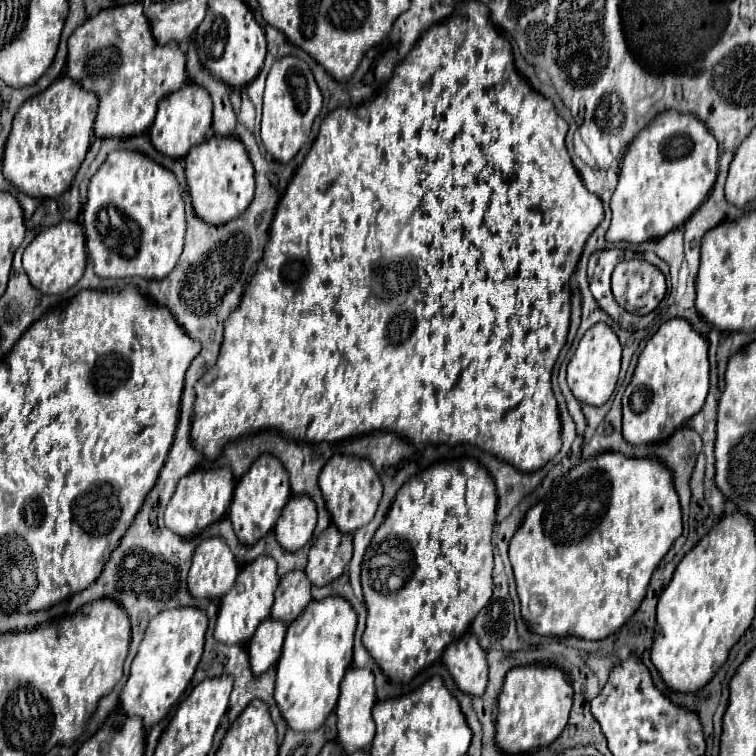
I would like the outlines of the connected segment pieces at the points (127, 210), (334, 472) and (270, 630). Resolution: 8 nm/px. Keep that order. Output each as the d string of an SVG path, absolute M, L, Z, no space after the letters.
M133 150L111 152L91 178L83 210L87 252L101 278L165 278L179 260L185 238L185 202L175 174Z
M335 454L321 470L319 488L327 502L327 510L333 518L333 524L337 524L337 528L341 528L341 532L347 532L347 534L353 534L357 528L363 528L365 524L369 524L381 500L379 474L369 460L359 456Z
M265 618L259 626L257 632L253 634L249 642L249 652L251 652L251 672L255 676L263 674L267 668L271 668L279 656L281 656L281 646L285 640L287 624L279 622L275 618Z

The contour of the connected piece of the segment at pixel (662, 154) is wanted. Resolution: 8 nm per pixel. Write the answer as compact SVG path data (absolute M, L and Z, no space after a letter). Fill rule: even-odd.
M677 110L659 112L629 144L619 170L619 184L611 198L611 226L607 230L609 242L641 244L645 240L661 238L687 222L687 218L705 202L717 178L717 140L709 128L695 114L681 114Z

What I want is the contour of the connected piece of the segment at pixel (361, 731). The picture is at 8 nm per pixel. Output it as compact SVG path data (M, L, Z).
M349 668L343 682L341 682L341 696L335 708L337 714L337 730L339 730L339 744L345 748L345 752L357 752L367 750L365 746L371 744L375 736L375 724L371 718L371 708L377 702L375 696L375 684L373 684L373 672L369 668Z

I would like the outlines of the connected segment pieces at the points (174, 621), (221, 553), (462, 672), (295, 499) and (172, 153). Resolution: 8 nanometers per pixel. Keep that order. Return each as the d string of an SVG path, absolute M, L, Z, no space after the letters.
M175 608L157 614L139 644L139 652L131 662L129 680L121 692L121 708L127 716L143 718L145 728L167 716L171 706L189 686L203 654L207 632L207 614L201 608Z
M219 536L203 540L195 554L187 576L191 596L217 600L233 586L239 566L227 542Z
M465 632L459 640L449 644L443 654L443 664L453 676L457 688L471 696L481 696L487 686L487 652L477 644L477 636Z
M291 496L275 524L275 536L285 550L295 552L311 540L315 524L317 510L311 496Z
M185 82L177 92L171 92L169 96L161 98L155 122L149 130L151 142L153 146L169 156L169 158L183 158L191 146L201 144L211 128L211 120L213 120L213 104L211 104L211 96L209 92L205 92L205 88Z

